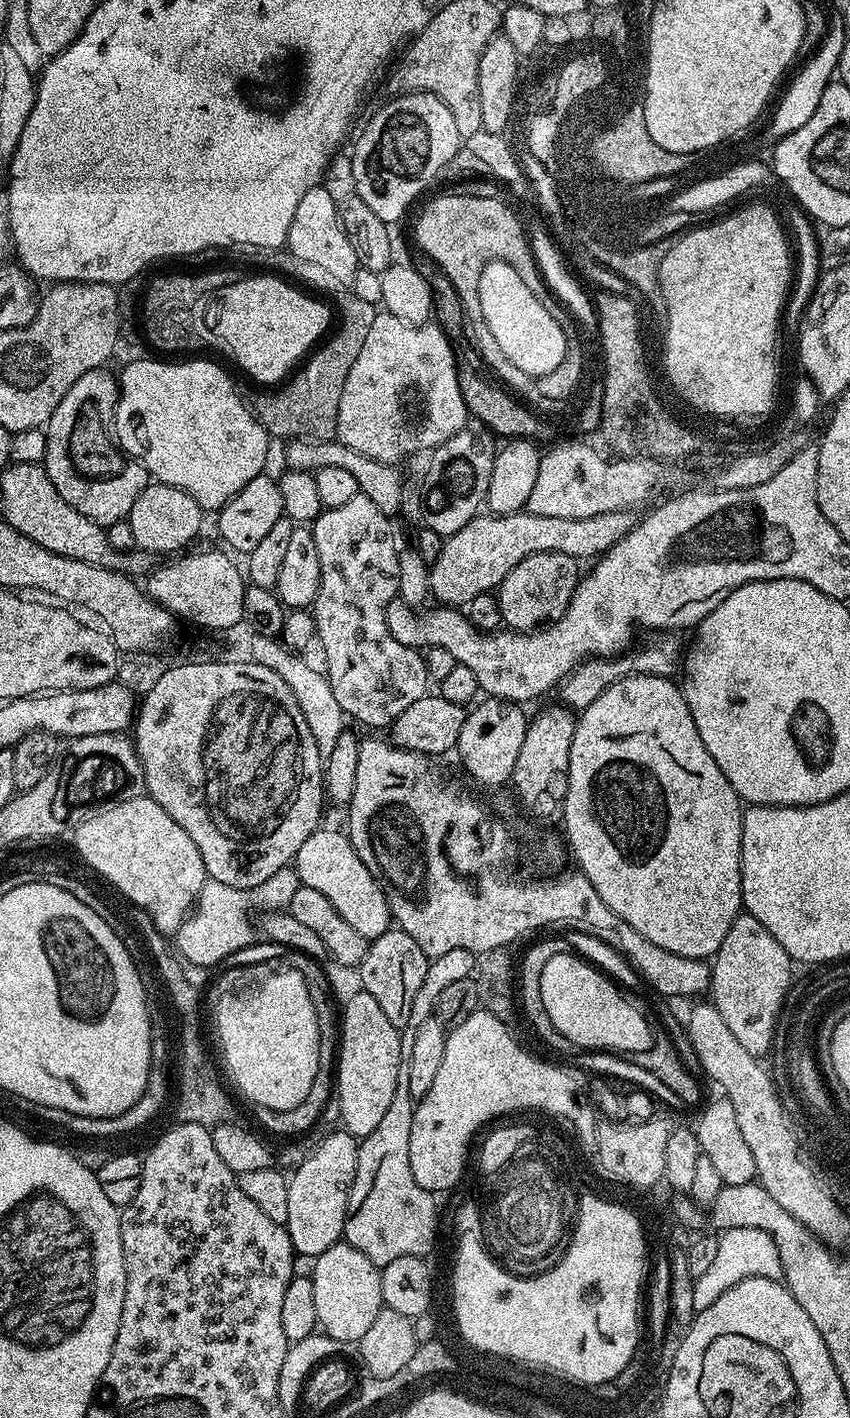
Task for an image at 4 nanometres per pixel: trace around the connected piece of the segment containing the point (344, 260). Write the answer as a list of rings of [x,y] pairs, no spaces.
[[[324,186],[311,188],[306,190],[306,194],[302,194],[302,202],[298,202],[298,210],[294,210],[294,222],[290,222],[286,248],[305,262],[318,266],[318,270],[322,270],[329,281],[337,280],[344,286],[351,285],[354,274],[360,267],[358,258],[354,258],[354,249],[342,230],[336,201],[330,198]]]

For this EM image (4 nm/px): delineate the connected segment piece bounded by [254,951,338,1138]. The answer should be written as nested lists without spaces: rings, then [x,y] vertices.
[[[293,951],[290,962],[306,978],[306,990],[310,990],[310,1002],[314,1002],[314,1014],[318,1014],[320,1027],[320,1057],[318,1058],[318,1074],[314,1074],[314,1086],[310,1086],[310,1094],[294,1110],[275,1112],[269,1108],[256,1108],[254,1114],[260,1119],[260,1124],[268,1132],[273,1132],[280,1138],[295,1138],[303,1136],[320,1120],[326,1102],[334,1096],[334,1065],[338,1060],[338,1012],[332,1009],[332,988],[328,985],[328,976],[320,969],[321,965],[312,957],[302,952]]]

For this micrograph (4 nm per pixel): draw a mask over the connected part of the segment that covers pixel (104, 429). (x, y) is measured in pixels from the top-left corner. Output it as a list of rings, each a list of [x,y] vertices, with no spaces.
[[[95,368],[82,374],[82,378],[78,378],[78,382],[70,386],[70,390],[66,390],[66,398],[58,402],[58,410],[54,410],[54,414],[46,425],[48,441],[42,467],[46,470],[50,482],[54,482],[58,494],[62,494],[62,498],[66,498],[66,502],[70,502],[70,506],[74,506],[78,514],[86,514],[86,518],[90,518],[101,526],[127,520],[134,502],[138,502],[138,494],[142,494],[142,490],[150,483],[148,471],[142,466],[132,466],[136,468],[126,469],[121,476],[100,476],[100,472],[107,470],[108,460],[104,456],[96,456],[96,448],[108,448],[114,444],[110,429],[114,424],[119,397],[120,386],[117,377],[111,376],[104,368]]]

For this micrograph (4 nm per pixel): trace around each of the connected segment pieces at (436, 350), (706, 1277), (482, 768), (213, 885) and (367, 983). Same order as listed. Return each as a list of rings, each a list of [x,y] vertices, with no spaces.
[[[387,310],[377,311],[374,322],[366,334],[366,342],[362,342],[362,350],[358,350],[358,358],[354,358],[344,379],[335,437],[352,450],[358,450],[358,454],[366,454],[366,458],[399,465],[400,456],[406,455],[412,448],[412,436],[404,425],[404,412],[400,409],[404,395],[411,388],[424,399],[420,444],[425,450],[431,450],[454,434],[465,431],[467,424],[464,423],[469,423],[470,420],[468,407],[462,398],[462,390],[458,390],[456,355],[452,353],[452,345],[449,344],[444,331],[434,322],[407,324],[402,318],[390,314]]]
[[[729,1228],[721,1231],[718,1236],[718,1254],[714,1257],[714,1263],[710,1270],[698,1278],[694,1286],[694,1310],[696,1313],[706,1310],[730,1290],[738,1282],[742,1282],[751,1276],[761,1276],[771,1280],[780,1280],[783,1277],[782,1262],[778,1254],[778,1246],[774,1244],[774,1238],[761,1228]]]
[[[484,698],[473,703],[467,709],[462,724],[462,734],[454,749],[460,755],[464,768],[484,788],[500,788],[507,785],[518,763],[518,753],[522,750],[522,741],[530,723],[529,713],[524,713],[519,703],[514,700]]]
[[[292,866],[278,870],[278,874],[270,874],[266,882],[250,889],[235,888],[226,886],[226,882],[205,879],[200,897],[196,899],[190,915],[174,934],[175,951],[198,966],[211,969],[212,964],[242,951],[251,942],[252,932],[254,936],[254,916],[252,920],[248,908],[262,908],[260,910],[265,913],[287,909],[290,898],[294,898],[294,890],[301,887],[298,874]]]
[[[393,926],[386,930],[386,934],[378,934],[378,938],[370,941],[358,966],[359,987],[368,992],[370,998],[374,998],[374,1002],[378,1002],[382,1014],[386,1014],[386,1018],[395,1028],[403,1030],[410,1022],[414,997],[426,978],[429,963],[430,958],[422,950],[422,946],[418,946],[418,942],[410,938],[410,934],[406,934],[398,926]]]

